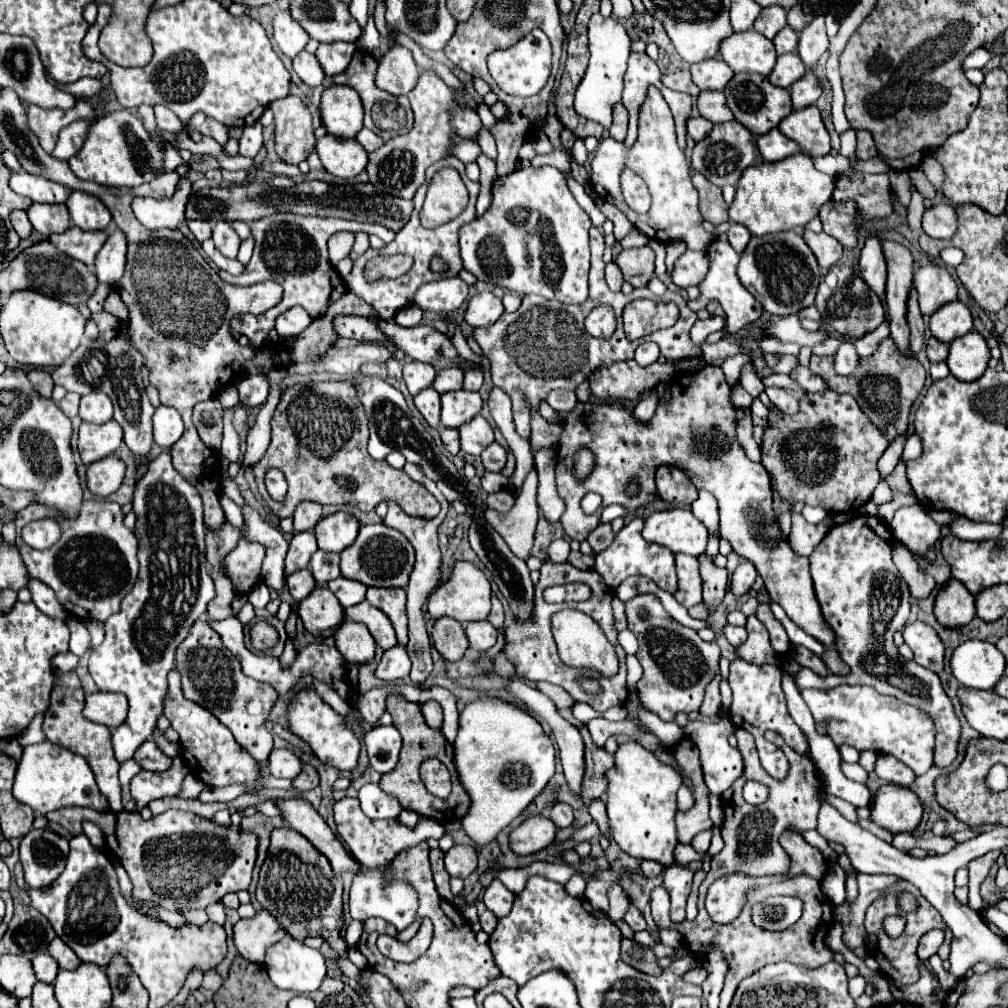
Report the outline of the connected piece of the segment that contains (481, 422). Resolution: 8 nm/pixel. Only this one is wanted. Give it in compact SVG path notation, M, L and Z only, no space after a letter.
M475 415L471 421L461 425L459 435L461 451L469 455L481 455L481 451L493 443L493 429L481 415Z

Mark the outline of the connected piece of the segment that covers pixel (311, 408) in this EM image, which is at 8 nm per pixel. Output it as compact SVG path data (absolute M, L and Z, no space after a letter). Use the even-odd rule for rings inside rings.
M331 381L331 383L311 383L311 385L295 385L289 387L287 391L281 393L281 401L273 413L271 419L271 445L265 451L263 459L255 463L253 475L257 489L265 503L269 505L271 513L277 517L291 517L295 505L301 499L315 501L319 505L355 505L361 511L373 511L381 501L395 499L399 507L403 507L405 513L413 517L425 517L431 519L439 513L439 501L417 481L413 481L409 475L405 475L403 469L393 469L387 461L375 461L367 453L367 441L369 441L369 431L367 431L367 417L363 415L363 407L355 395L355 387L347 381ZM267 467L277 467L285 473L289 491L283 503L277 503L269 499L263 475Z

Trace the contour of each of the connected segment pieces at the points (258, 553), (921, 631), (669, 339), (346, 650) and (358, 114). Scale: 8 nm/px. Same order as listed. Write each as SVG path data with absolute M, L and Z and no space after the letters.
M240 539L236 548L225 557L225 573L235 585L235 593L249 593L257 581L265 556L265 547Z
M915 621L905 625L903 639L915 653L915 661L935 673L943 671L943 659L945 659L945 647L941 639L937 637L935 629L927 623Z
M673 293L669 297L665 297L667 301L677 303L679 307L679 319L673 327L669 329L661 329L655 331L653 335L645 337L645 341L653 341L659 345L661 355L667 361L675 361L675 359L689 359L689 357L703 357L703 351L699 345L695 345L689 337L689 331L693 327L693 323L697 321L697 315L693 311L687 309L685 299L679 293Z
M343 621L335 631L335 647L351 665L363 665L375 657L375 639L363 623Z
M331 83L321 95L319 109L327 133L335 137L353 139L363 127L363 103L353 87Z

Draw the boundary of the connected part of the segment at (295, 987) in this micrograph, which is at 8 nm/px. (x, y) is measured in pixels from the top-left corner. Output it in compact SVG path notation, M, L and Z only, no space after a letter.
M291 939L287 945L279 941L267 949L265 967L279 989L297 993L315 991L325 979L325 957L321 951L307 947L297 939Z

